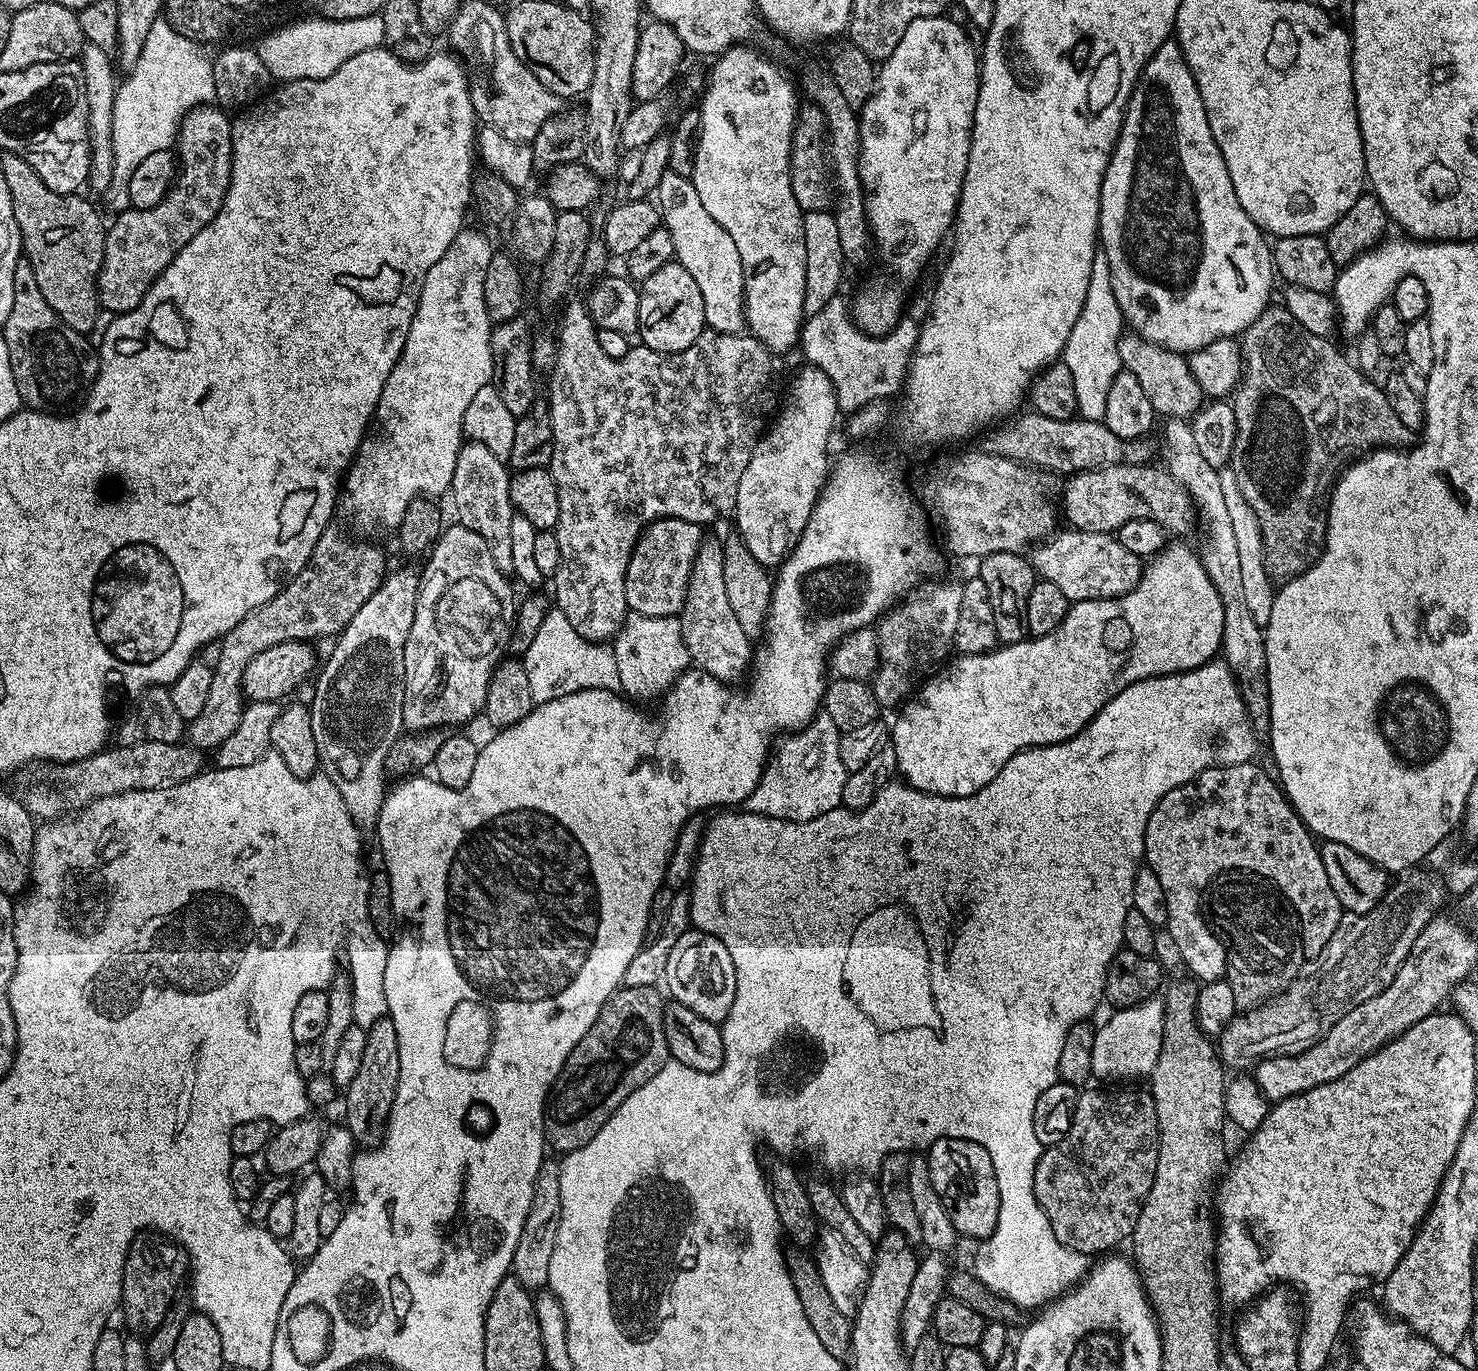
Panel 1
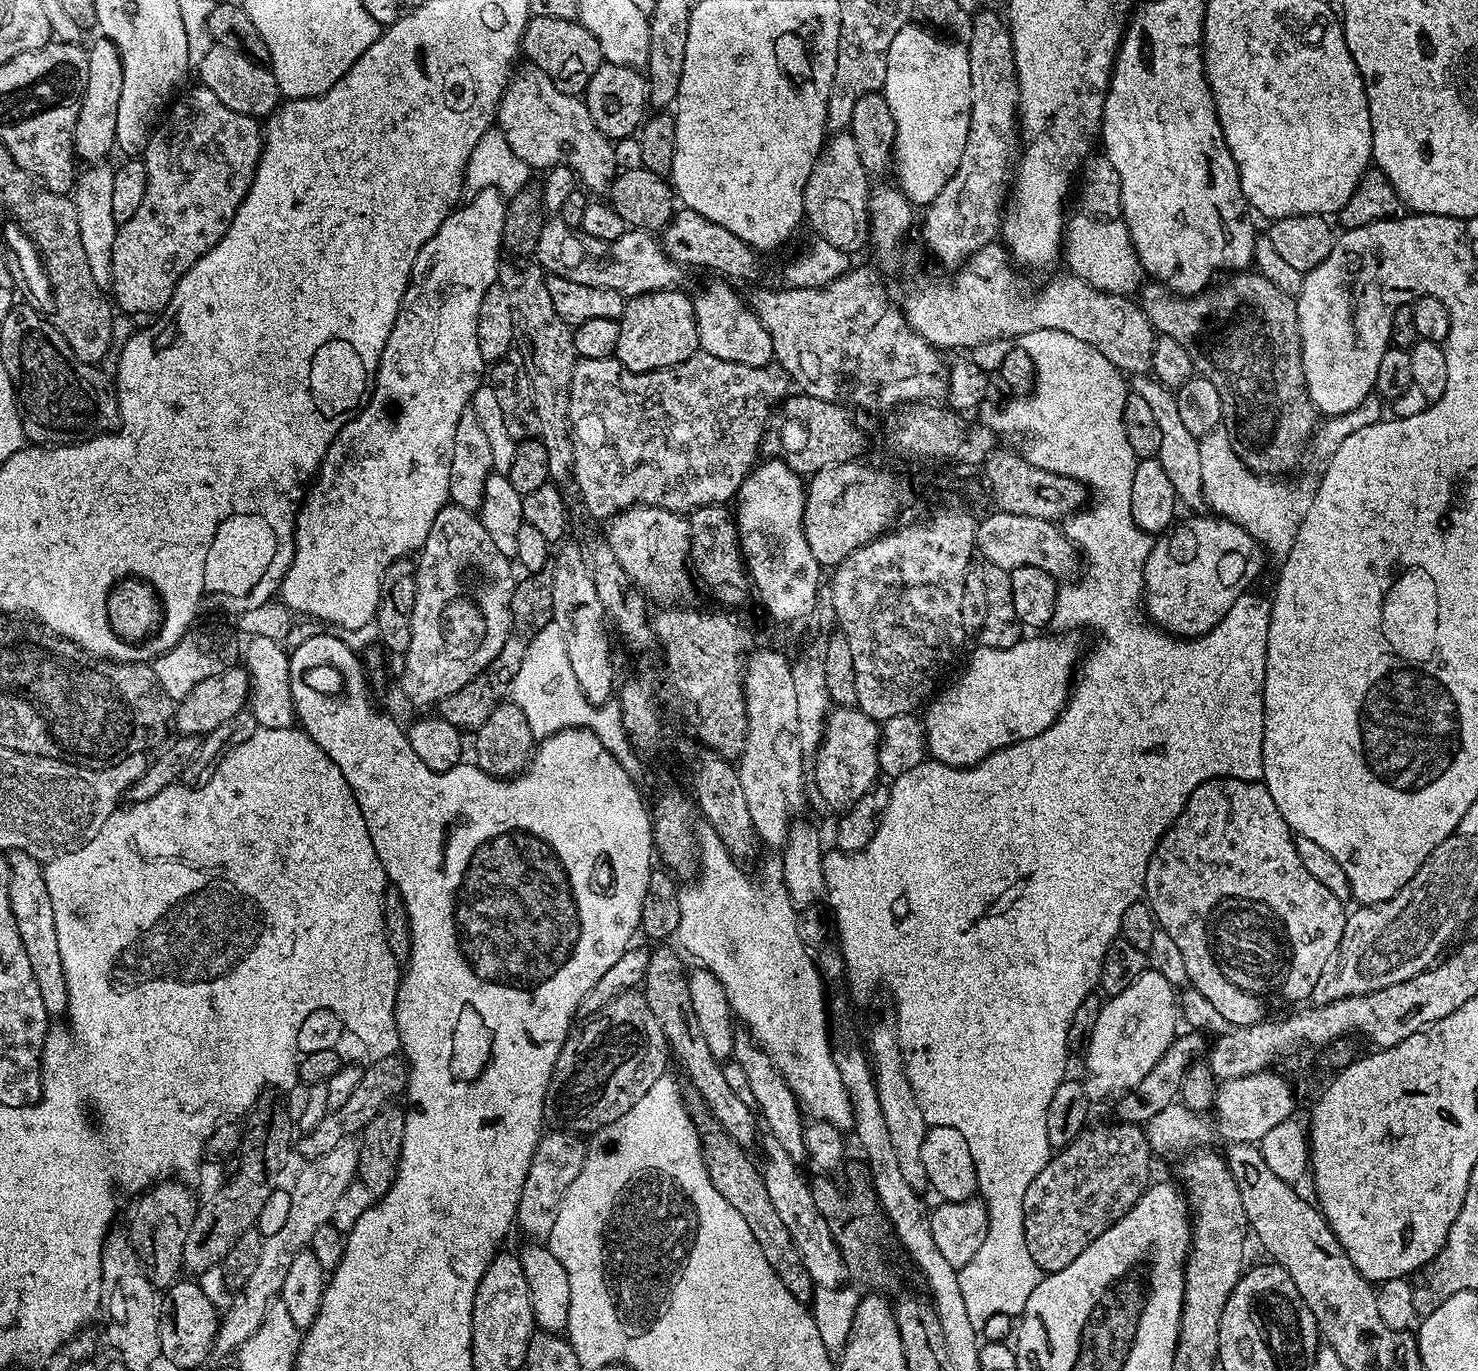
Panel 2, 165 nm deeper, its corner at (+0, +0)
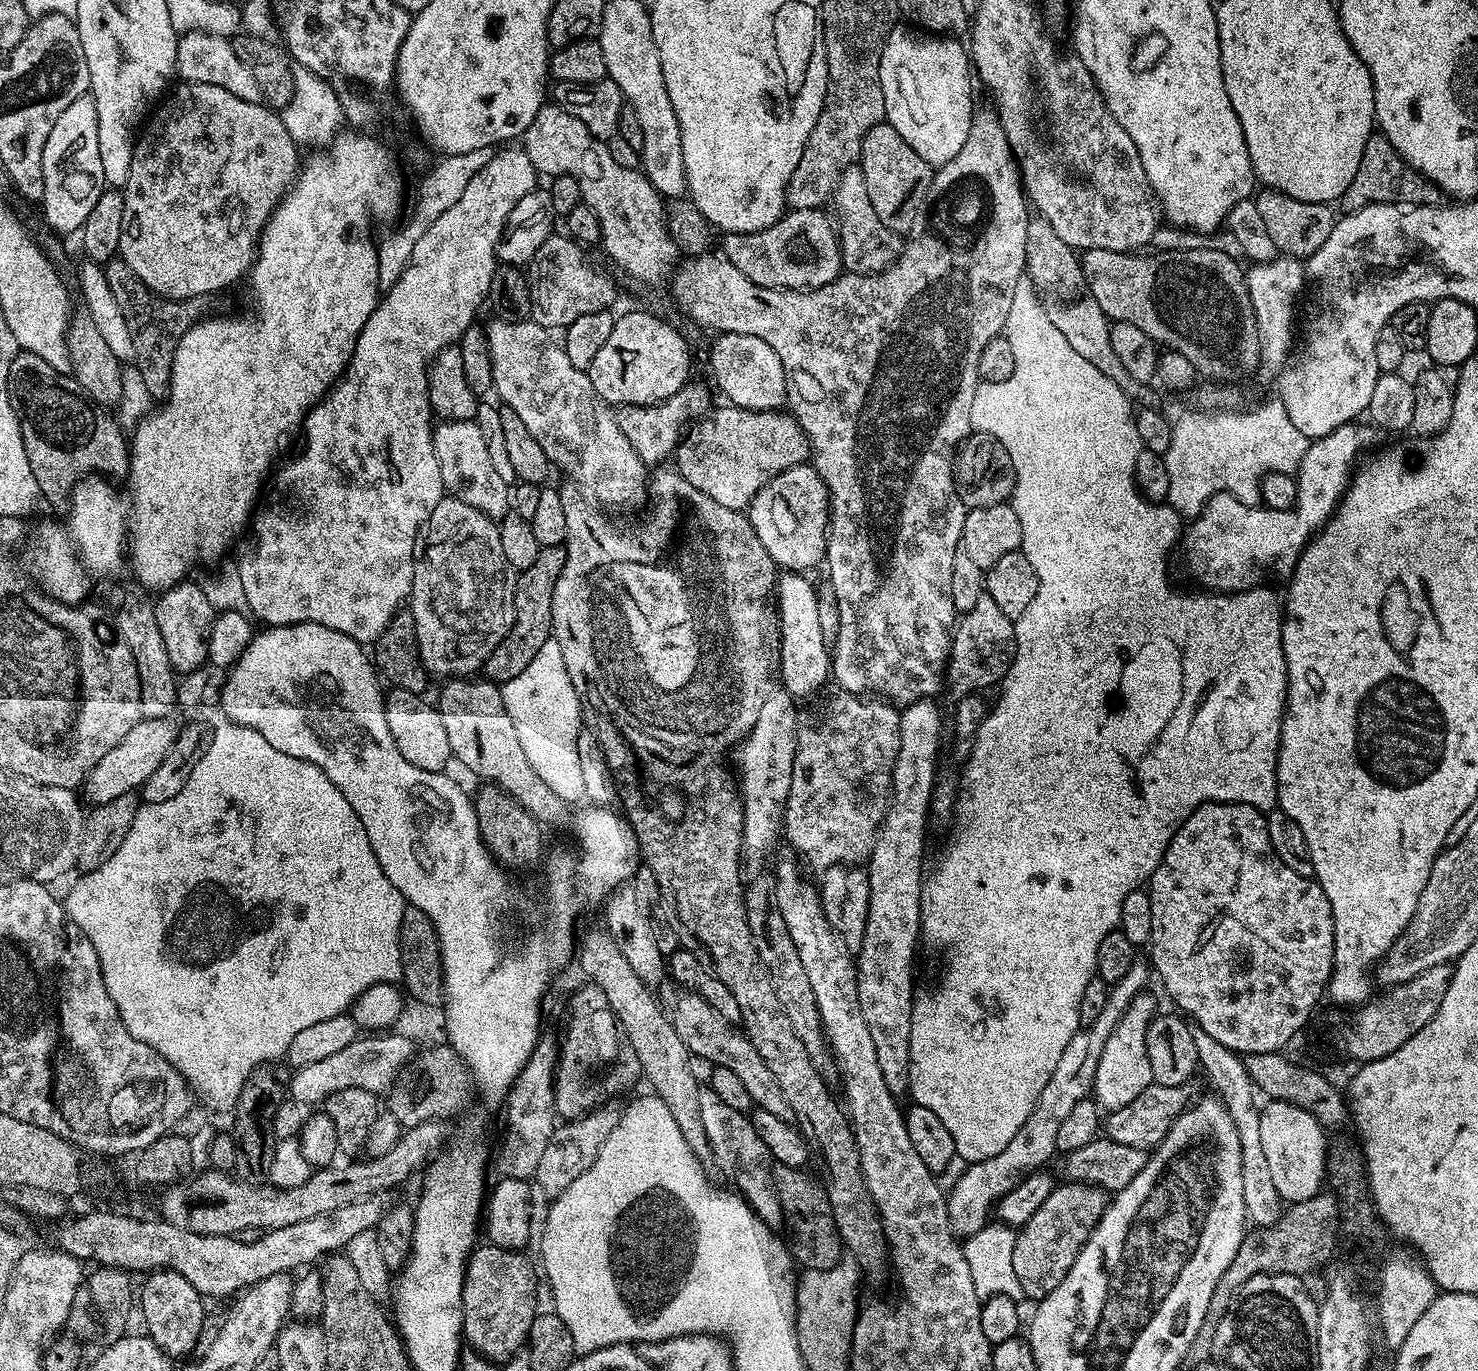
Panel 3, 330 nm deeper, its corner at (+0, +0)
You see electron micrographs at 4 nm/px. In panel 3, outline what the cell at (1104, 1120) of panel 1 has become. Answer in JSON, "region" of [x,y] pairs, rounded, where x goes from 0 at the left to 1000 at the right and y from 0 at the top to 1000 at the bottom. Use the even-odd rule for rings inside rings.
{"region":[[[720,862],[715,865],[710,874],[708,874],[708,877],[705,877],[697,891],[689,896],[686,906],[686,929],[694,946],[696,945],[698,950],[703,950],[716,941],[719,932],[721,932],[724,923],[727,923],[729,915],[743,894],[750,876],[746,867]]]}

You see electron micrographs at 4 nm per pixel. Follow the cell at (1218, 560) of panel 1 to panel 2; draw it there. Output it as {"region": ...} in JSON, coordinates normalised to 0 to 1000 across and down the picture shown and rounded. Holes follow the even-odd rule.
{"region":[[[769,273],[765,275],[765,283],[768,288],[775,290],[775,294],[781,301],[781,308],[786,314],[786,328],[784,331],[786,343],[792,348],[794,354],[796,365],[804,371],[813,370],[815,368],[815,358],[813,357],[813,331],[812,330],[811,320],[802,314],[800,304],[797,302],[797,293],[794,284],[788,283],[784,277],[777,273]]]}

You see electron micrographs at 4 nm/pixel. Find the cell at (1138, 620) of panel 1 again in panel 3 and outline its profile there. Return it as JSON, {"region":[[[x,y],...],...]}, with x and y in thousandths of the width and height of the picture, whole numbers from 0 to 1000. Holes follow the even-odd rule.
{"region":[[[915,308],[905,311],[904,314],[901,316],[897,317],[896,319],[892,319],[888,320],[886,323],[884,331],[881,334],[879,341],[877,342],[876,348],[877,349],[878,354],[878,363],[874,370],[871,371],[861,371],[856,369],[850,369],[850,368],[841,368],[838,363],[835,363],[831,359],[825,359],[821,360],[816,365],[815,368],[815,371],[813,373],[809,374],[808,379],[806,380],[806,382],[803,383],[802,387],[800,391],[800,403],[801,400],[801,411],[804,414],[804,417],[810,423],[811,428],[815,430],[819,430],[821,432],[840,432],[844,429],[851,429],[853,428],[856,425],[861,425],[858,423],[863,423],[865,420],[869,420],[868,422],[873,421],[875,416],[877,414],[877,411],[878,407],[881,404],[881,401],[888,395],[888,392],[896,384],[896,381],[901,378],[902,373],[903,373],[904,370],[907,368],[907,365],[909,364],[909,358],[912,356],[912,351],[915,349],[915,345],[919,338],[919,333],[922,327],[926,327],[925,328],[928,328],[934,323],[934,318],[935,318],[934,313],[929,311],[928,309],[924,308],[924,309],[920,309],[922,308]]]}

